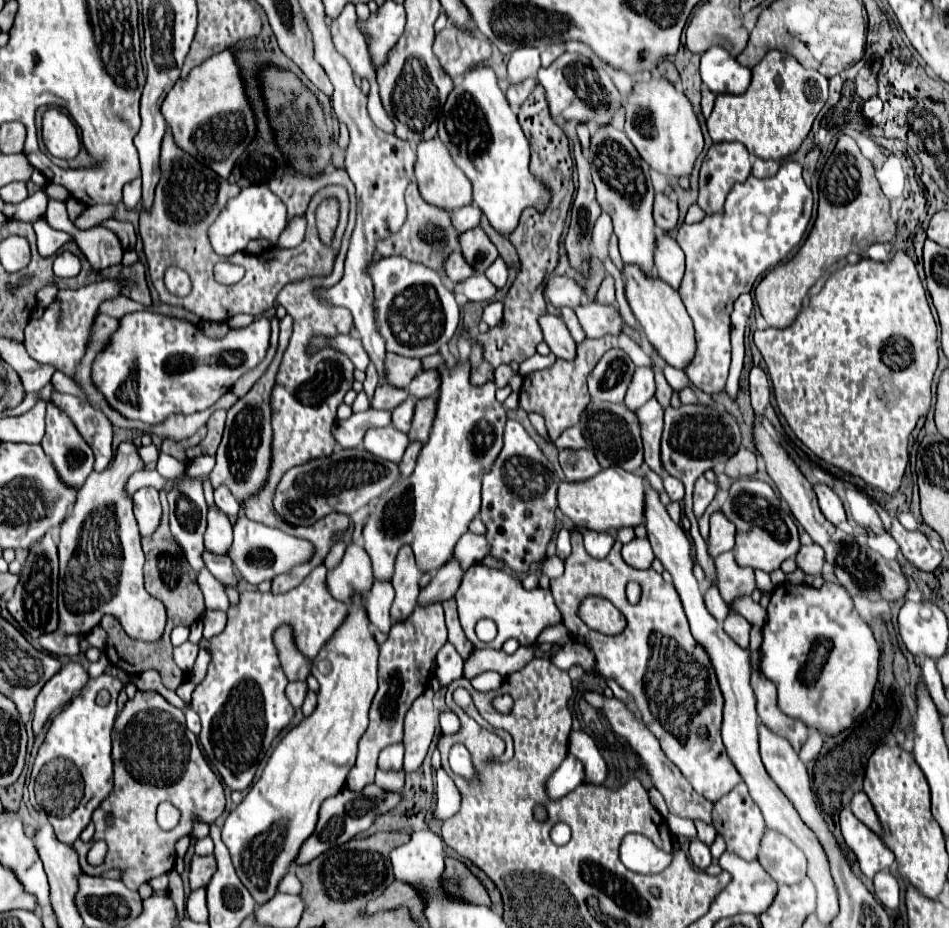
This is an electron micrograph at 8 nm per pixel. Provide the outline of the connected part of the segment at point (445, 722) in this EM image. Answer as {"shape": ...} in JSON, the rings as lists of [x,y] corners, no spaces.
{"shape":[[[442,711],[440,713],[440,727],[442,727],[442,733],[456,733],[460,729],[460,721],[452,711]]]}

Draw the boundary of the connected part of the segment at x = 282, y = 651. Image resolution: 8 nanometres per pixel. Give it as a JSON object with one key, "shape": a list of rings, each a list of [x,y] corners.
{"shape":[[[288,625],[280,627],[274,633],[274,643],[276,643],[278,657],[280,657],[280,663],[282,663],[286,677],[290,681],[306,681],[306,677],[310,673],[310,661],[304,659],[304,655],[296,651]]]}

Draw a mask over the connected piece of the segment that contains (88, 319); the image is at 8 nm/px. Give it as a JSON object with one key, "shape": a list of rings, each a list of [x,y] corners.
{"shape":[[[102,281],[102,285],[88,285],[82,289],[64,289],[58,293],[56,301],[44,311],[40,319],[30,319],[24,329],[24,347],[28,355],[40,363],[50,363],[58,371],[66,373],[68,377],[74,375],[74,367],[78,359],[84,355],[86,339],[94,325],[96,311],[102,301],[118,297],[118,285],[110,285],[110,281]]]}

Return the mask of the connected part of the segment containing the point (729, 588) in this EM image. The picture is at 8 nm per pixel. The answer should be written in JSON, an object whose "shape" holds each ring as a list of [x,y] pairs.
{"shape":[[[722,553],[714,559],[718,571],[718,589],[722,599],[730,605],[732,599],[752,593],[756,589],[754,569],[734,565],[734,553]]]}

